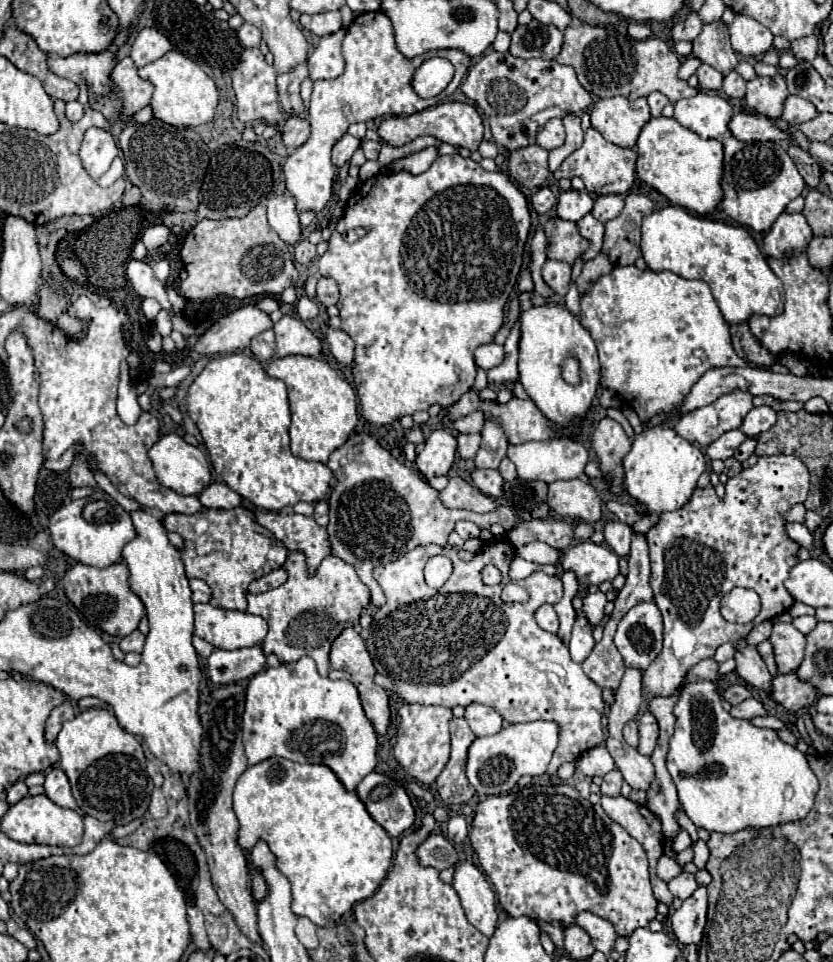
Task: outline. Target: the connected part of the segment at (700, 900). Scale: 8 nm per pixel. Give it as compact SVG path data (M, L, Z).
M698 887L694 895L688 897L682 903L682 907L672 913L670 917L672 931L680 943L700 945L704 935L704 925L706 925L706 909L708 909L706 887Z

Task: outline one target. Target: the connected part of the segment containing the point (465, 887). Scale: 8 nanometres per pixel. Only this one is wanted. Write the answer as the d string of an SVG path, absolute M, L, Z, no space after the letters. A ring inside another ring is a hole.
M458 863L452 885L462 899L462 907L466 911L468 921L480 933L490 937L494 933L498 915L494 891L492 885L486 881L486 875L472 863Z

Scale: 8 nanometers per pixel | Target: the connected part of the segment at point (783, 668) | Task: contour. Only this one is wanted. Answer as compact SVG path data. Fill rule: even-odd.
M774 623L770 641L774 645L778 673L790 673L800 667L806 639L792 623Z

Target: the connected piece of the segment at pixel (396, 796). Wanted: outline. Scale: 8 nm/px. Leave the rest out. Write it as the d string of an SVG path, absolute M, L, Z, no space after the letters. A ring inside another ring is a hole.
M368 773L356 789L368 813L380 823L388 835L398 837L414 825L416 813L406 789L384 773Z

